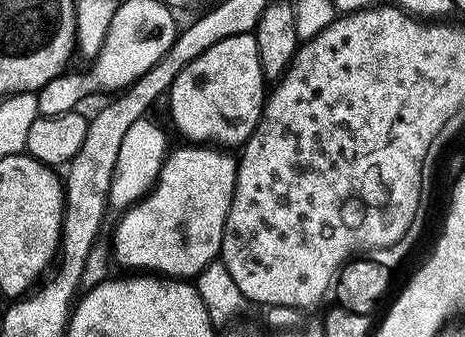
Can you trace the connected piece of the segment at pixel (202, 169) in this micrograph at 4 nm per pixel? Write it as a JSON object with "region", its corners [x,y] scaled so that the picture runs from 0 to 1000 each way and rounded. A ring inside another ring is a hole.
{"region":[[[398,427],[391,445],[374,442],[363,466],[355,472],[342,534],[325,573],[308,596],[295,602],[292,611],[280,611],[275,623],[258,638],[260,662],[252,671],[252,697],[243,706],[243,742],[239,739],[241,774],[249,786],[254,777],[269,798],[262,804],[269,807],[310,807],[320,819],[344,819],[374,831],[419,831],[454,780],[469,774],[475,760],[475,739],[480,736],[480,700],[488,677],[488,653],[492,650],[492,632],[505,593],[505,558],[510,555],[510,496],[514,481],[503,460],[499,469],[492,457],[499,454],[490,442],[460,439],[439,427]]]}

